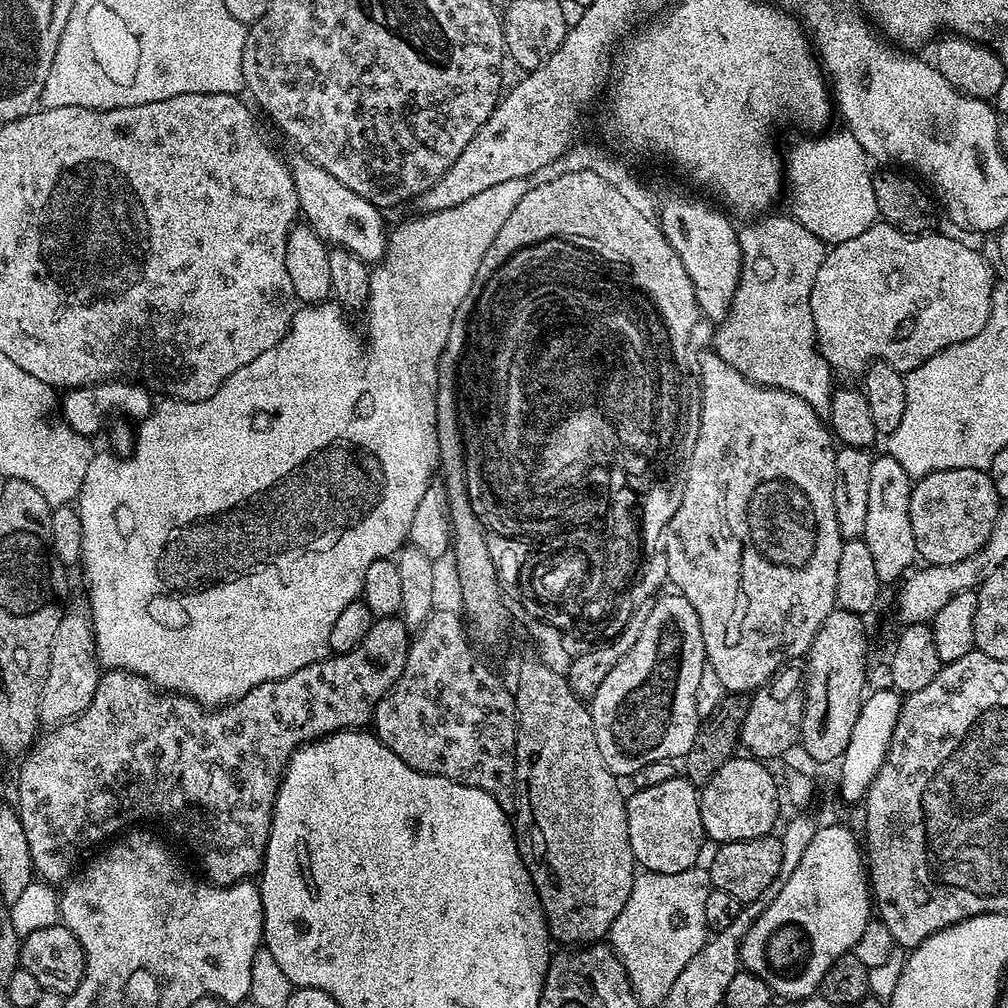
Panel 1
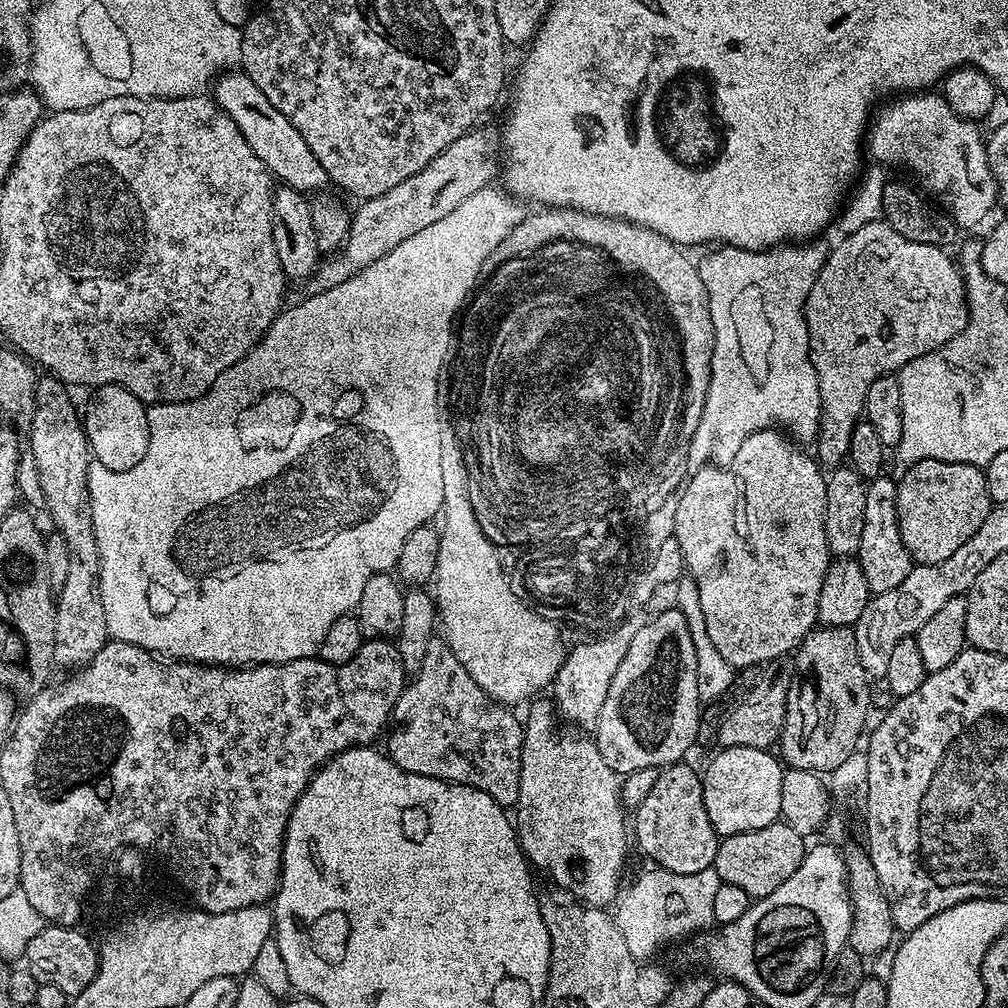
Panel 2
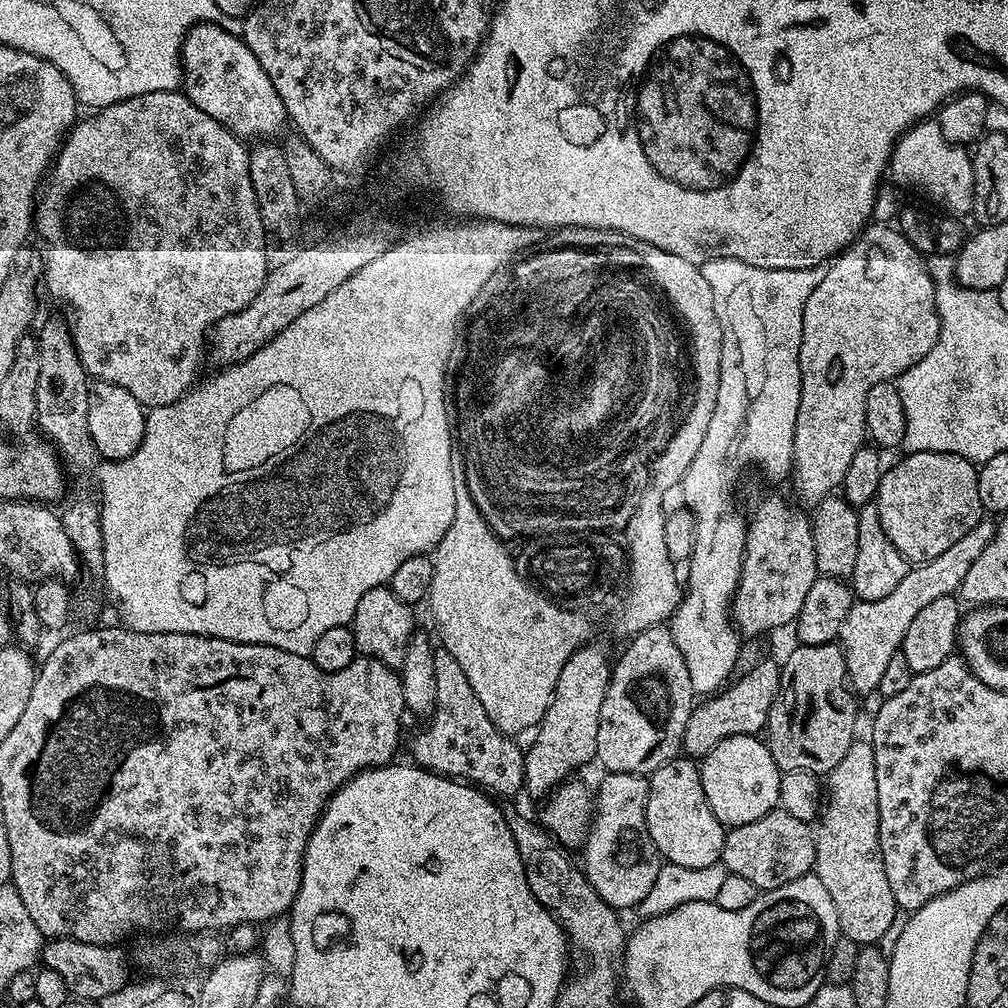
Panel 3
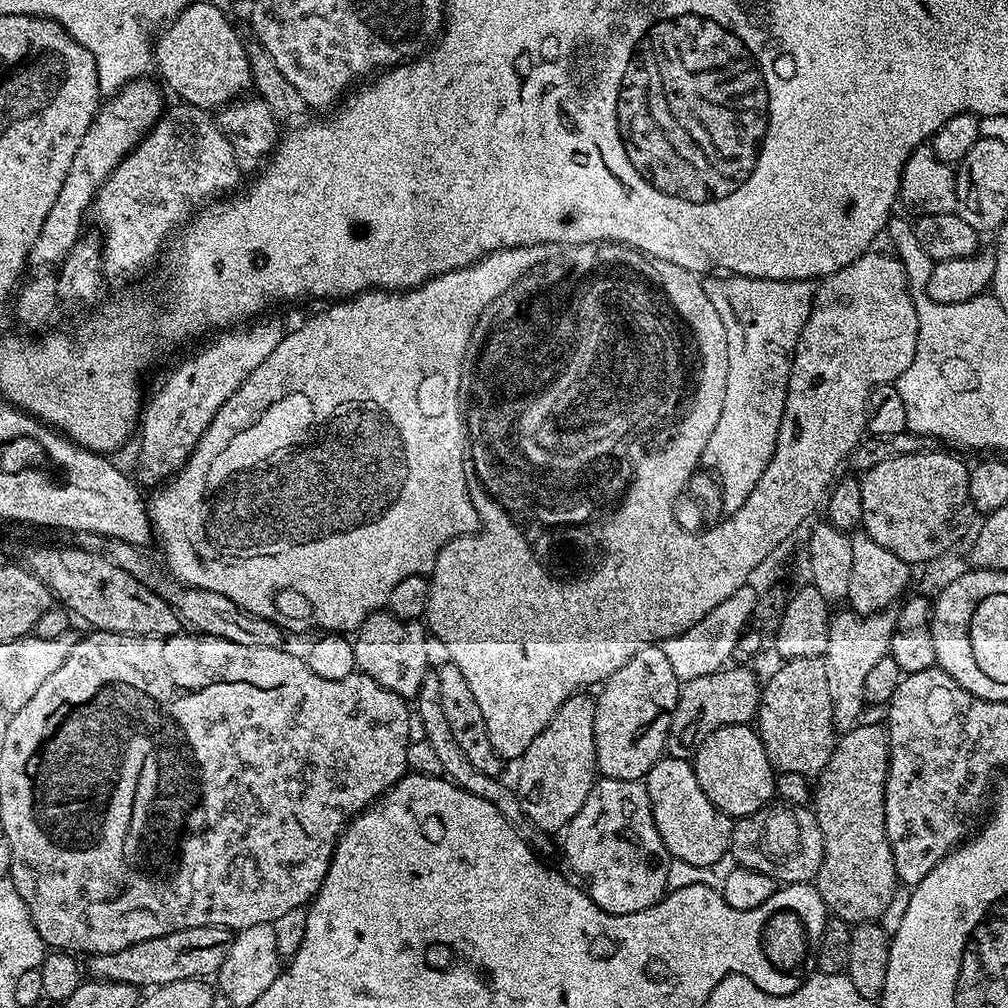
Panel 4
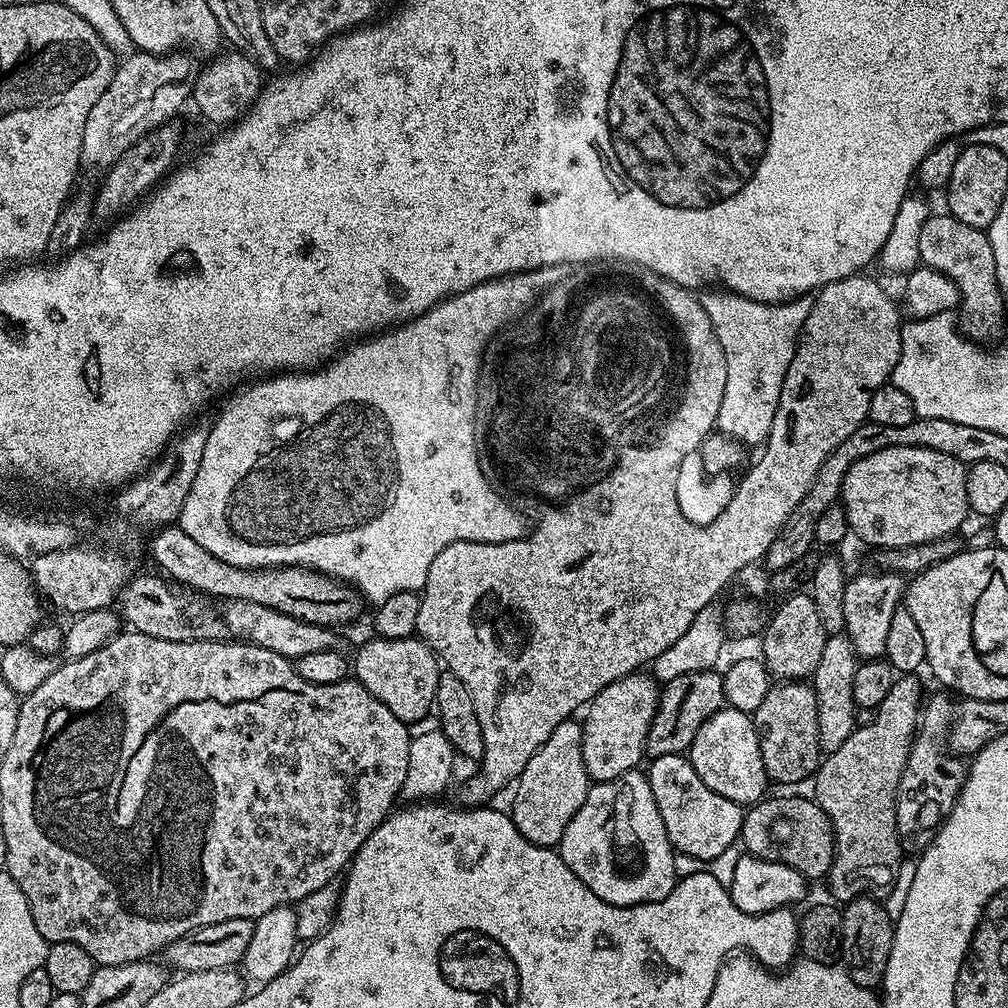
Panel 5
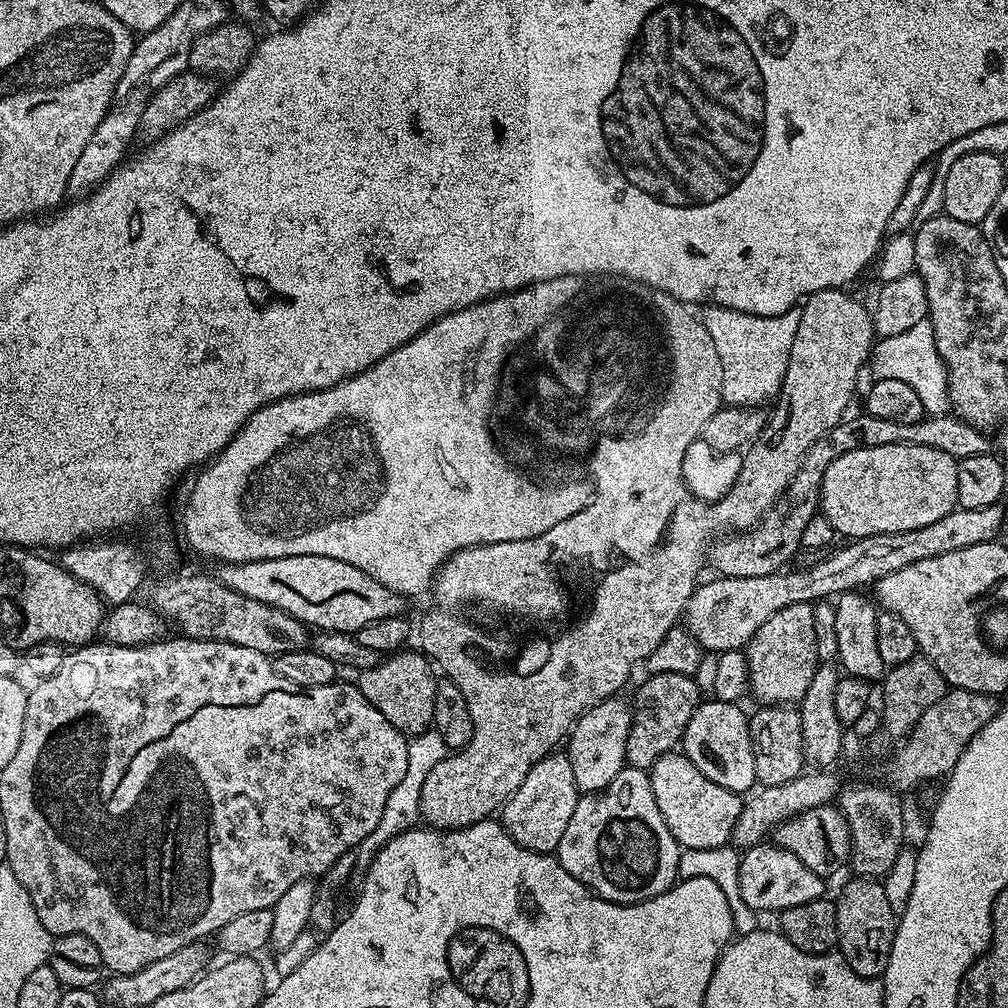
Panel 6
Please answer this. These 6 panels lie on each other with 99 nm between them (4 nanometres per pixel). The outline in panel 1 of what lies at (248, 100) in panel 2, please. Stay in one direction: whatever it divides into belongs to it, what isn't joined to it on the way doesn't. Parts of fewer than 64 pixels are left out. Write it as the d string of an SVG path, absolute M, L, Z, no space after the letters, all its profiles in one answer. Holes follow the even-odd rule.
M296 154L294 156L294 158L291 157L290 167L294 178L294 186L298 190L300 210L306 223L329 246L350 250L358 259L365 262L383 260L384 251L388 249L390 235L389 229L387 227L384 229L385 213L377 208L376 205L371 204L366 198L362 198L362 194L354 194L354 190L350 190L350 186L342 186L342 182L338 182L338 178L334 178L334 174L326 174L326 170L322 170L322 166L310 162L304 155Z

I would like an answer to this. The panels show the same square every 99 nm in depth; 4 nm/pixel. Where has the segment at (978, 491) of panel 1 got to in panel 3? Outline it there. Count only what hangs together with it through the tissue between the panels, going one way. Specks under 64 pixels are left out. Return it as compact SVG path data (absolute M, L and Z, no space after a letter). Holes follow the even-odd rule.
M908 452L905 457L885 471L874 503L878 522L882 522L882 530L886 530L886 538L894 542L898 554L907 558L909 565L915 566L938 558L945 550L950 550L954 542L966 538L982 519L982 509L978 498L978 468L971 460L945 452Z

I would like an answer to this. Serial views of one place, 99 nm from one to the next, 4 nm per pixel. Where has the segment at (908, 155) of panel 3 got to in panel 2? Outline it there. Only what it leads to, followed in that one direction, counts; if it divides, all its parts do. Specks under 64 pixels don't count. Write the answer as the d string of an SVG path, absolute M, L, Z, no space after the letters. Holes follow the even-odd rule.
M925 90L889 99L871 117L866 148L872 151L878 163L893 164L921 176L928 183L939 207L951 216L957 229L964 230L982 223L991 214L992 207L997 207L996 179L990 170L982 132L980 136L976 129L979 127L973 121L954 114L943 95L936 93L935 96L934 93Z

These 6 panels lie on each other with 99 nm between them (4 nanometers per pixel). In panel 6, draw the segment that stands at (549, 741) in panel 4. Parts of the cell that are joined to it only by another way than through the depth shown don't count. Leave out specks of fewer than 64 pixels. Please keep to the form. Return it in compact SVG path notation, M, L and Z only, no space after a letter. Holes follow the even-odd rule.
M553 750L547 756L543 756L536 765L522 778L522 786L513 796L509 796L502 805L502 823L504 828L526 850L535 852L555 853L556 848L562 842L562 834L566 834L566 825L574 815L574 806L579 802L582 793L574 782L574 770L570 767L570 758L560 750Z

